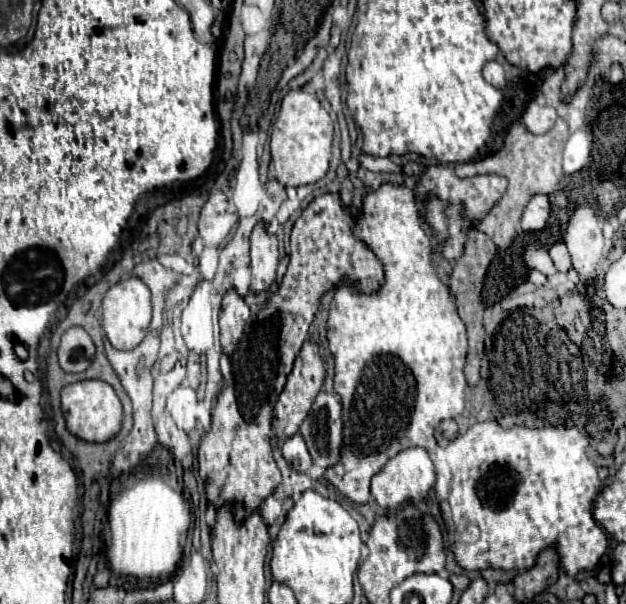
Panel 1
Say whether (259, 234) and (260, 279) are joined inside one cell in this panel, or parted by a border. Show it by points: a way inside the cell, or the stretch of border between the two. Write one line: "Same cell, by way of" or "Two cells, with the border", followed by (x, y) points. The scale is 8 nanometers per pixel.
Same cell, by way of (266, 269)

